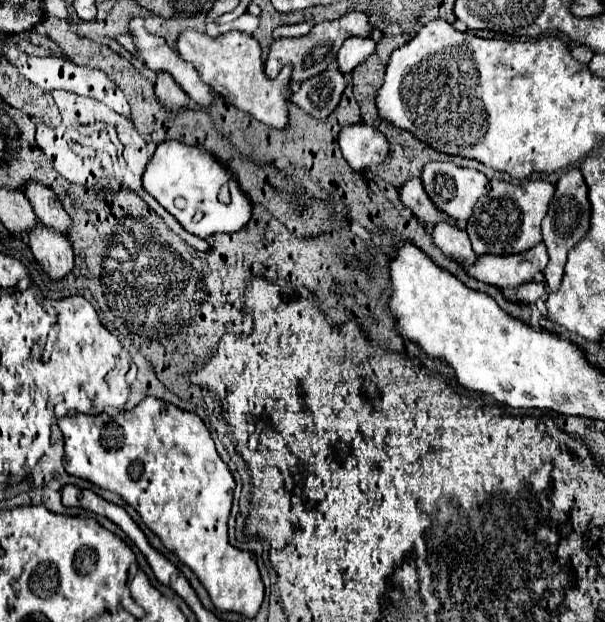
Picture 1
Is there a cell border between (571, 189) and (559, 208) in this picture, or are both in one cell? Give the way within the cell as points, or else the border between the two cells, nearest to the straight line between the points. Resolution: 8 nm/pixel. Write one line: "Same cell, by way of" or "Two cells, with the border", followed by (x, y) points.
Same cell, by way of (566, 199)

